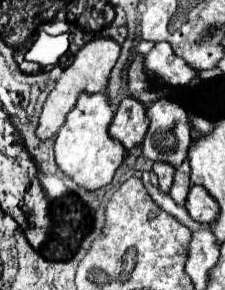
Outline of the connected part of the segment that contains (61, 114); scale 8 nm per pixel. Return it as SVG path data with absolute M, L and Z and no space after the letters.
M95 37L89 43L85 43L83 49L77 51L73 63L63 69L59 81L55 83L55 89L49 93L49 97L47 97L47 101L43 105L43 111L41 111L41 117L39 117L39 125L35 129L35 135L41 141L51 139L59 131L59 127L65 123L67 113L75 107L75 101L79 99L79 93L103 93L107 89L109 73L111 73L113 65L119 59L119 49L121 47L113 39Z

